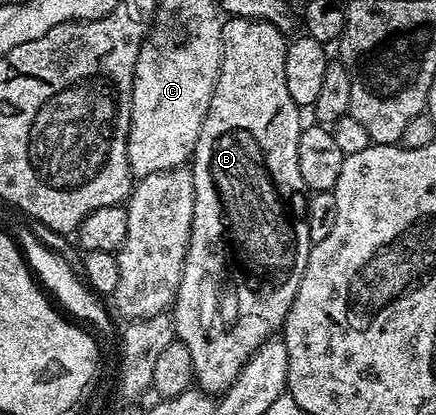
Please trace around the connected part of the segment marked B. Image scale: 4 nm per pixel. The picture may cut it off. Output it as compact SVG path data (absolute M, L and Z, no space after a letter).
M229 18L221 28L221 71L211 96L211 104L207 108L207 116L201 125L199 140L193 149L191 169L195 180L195 216L191 228L191 240L187 248L187 256L183 264L183 272L179 280L177 297L173 299L171 317L176 341L187 344L191 352L191 360L195 364L193 377L200 389L214 395L228 390L231 383L239 376L239 372L247 364L247 360L265 342L274 337L273 334L282 329L285 317L295 300L295 292L299 292L299 280L303 280L303 268L307 268L310 241L305 219L307 205L307 187L303 176L299 176L299 136L303 129L302 111L291 100L287 92L287 80L283 76L283 60L287 45L286 35L277 26L269 22L260 22L254 18Z

